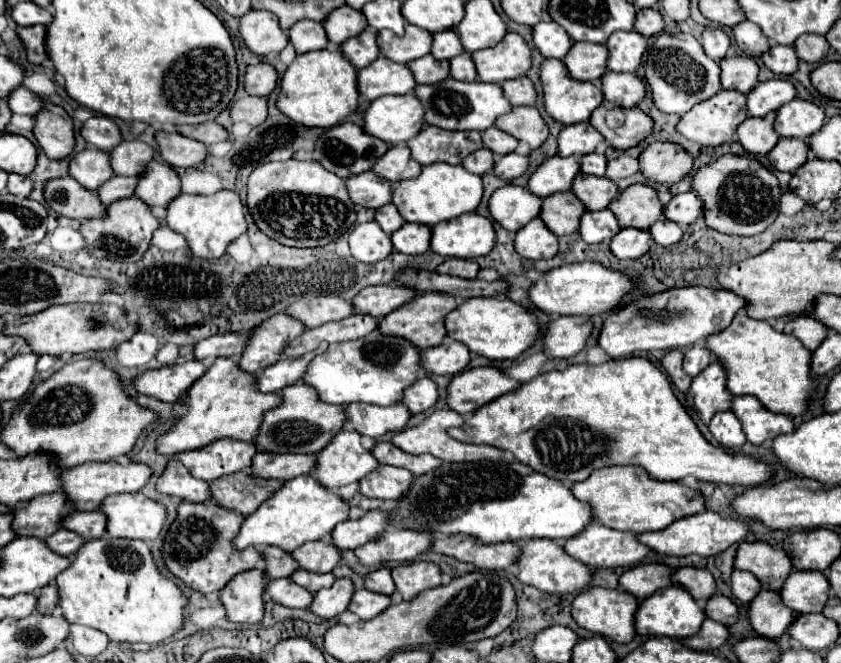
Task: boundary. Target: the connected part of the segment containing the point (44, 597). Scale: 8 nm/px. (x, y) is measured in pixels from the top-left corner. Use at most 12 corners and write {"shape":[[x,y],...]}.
{"shape":[[56,584],[44,586],[38,596],[38,612],[50,614],[58,608]]}

